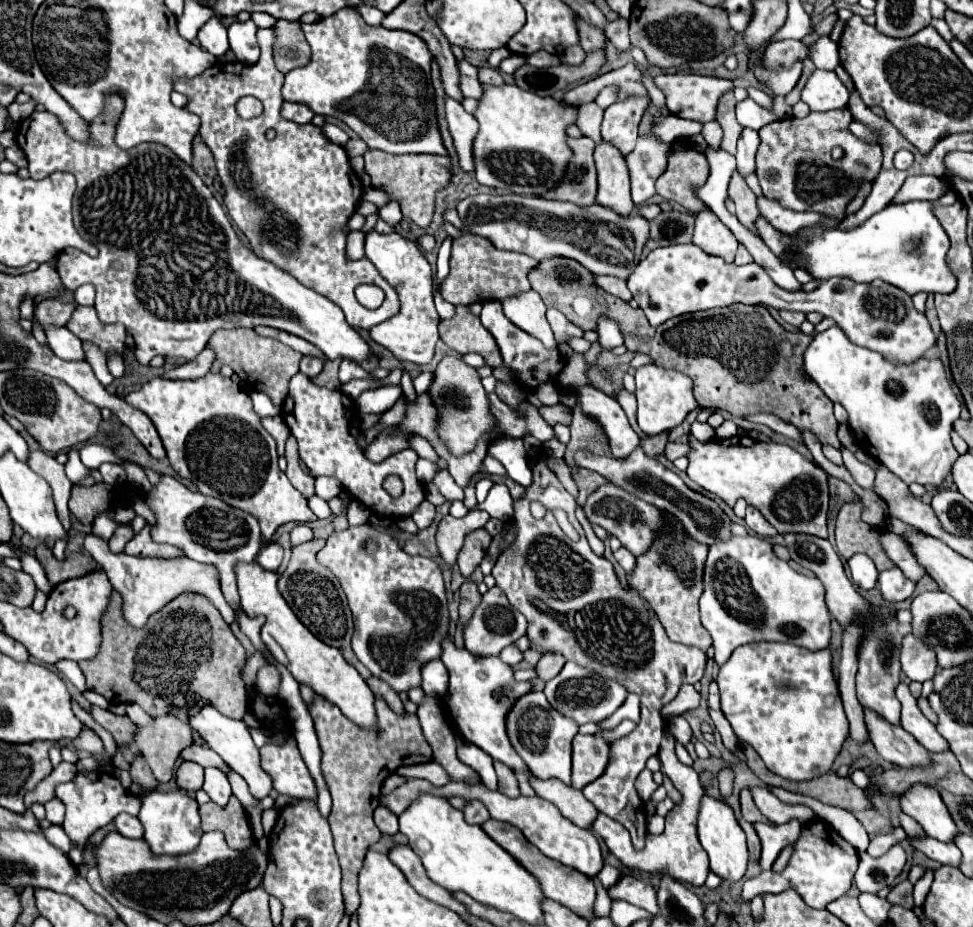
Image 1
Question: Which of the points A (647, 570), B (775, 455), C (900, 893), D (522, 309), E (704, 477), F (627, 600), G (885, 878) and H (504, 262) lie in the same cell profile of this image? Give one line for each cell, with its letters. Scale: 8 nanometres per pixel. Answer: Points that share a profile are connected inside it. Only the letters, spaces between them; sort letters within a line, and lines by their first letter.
A
B E
C
D
F
G
H

